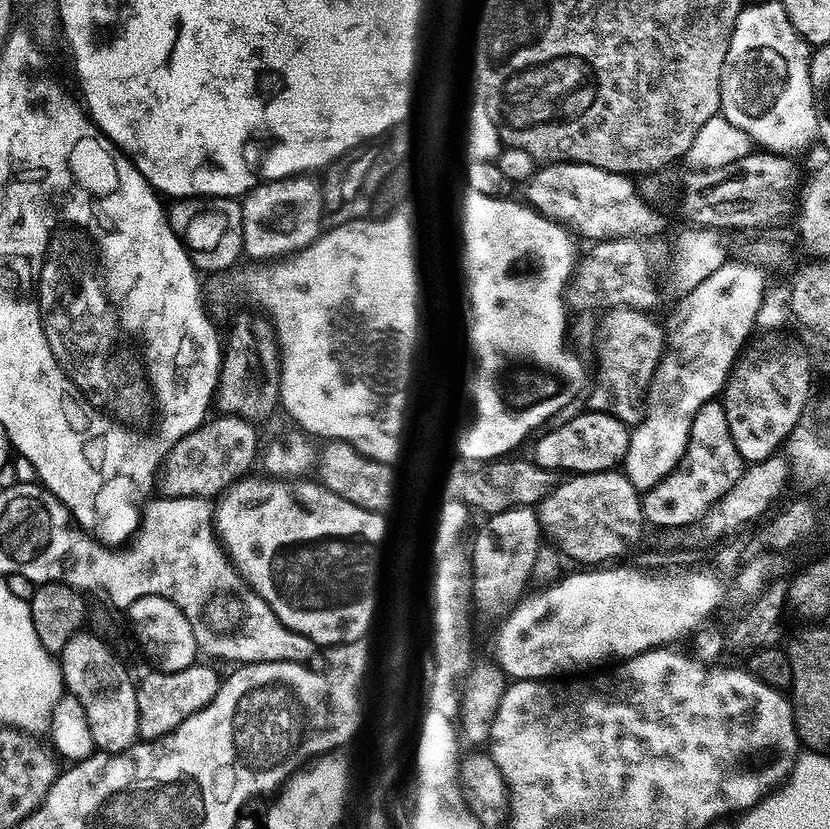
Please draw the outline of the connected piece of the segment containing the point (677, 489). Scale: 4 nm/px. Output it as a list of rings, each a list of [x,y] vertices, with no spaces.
[[[731,435],[709,440],[701,447],[693,447],[687,453],[682,467],[667,473],[661,484],[643,493],[644,518],[649,525],[657,524],[660,530],[695,525],[713,506],[717,505],[729,490],[739,482],[746,468],[740,457],[737,441]]]

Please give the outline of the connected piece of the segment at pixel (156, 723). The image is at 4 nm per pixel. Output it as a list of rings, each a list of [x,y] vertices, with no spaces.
[[[195,662],[188,669],[173,673],[148,670],[135,685],[137,696],[137,730],[145,739],[172,732],[185,717],[204,707],[220,687],[222,676],[202,662]]]

